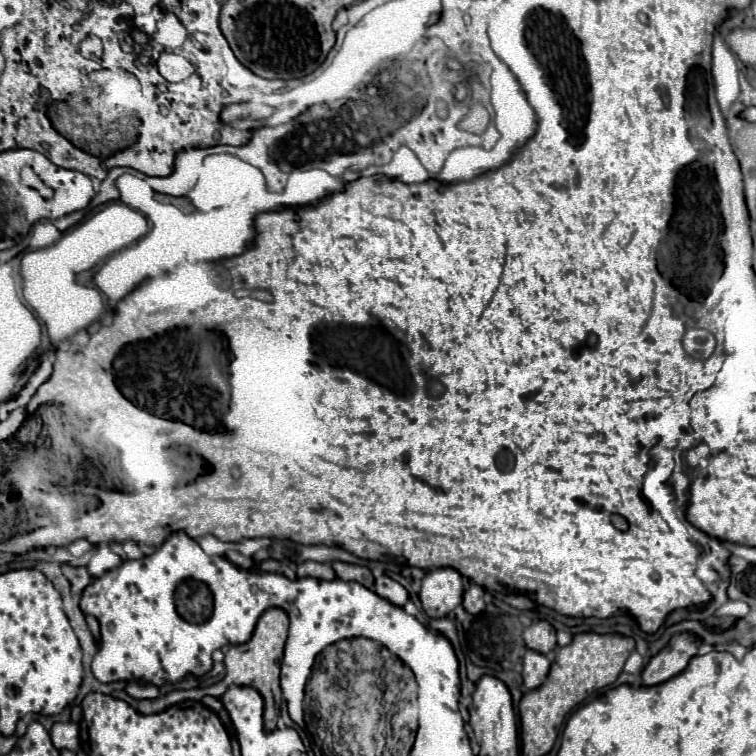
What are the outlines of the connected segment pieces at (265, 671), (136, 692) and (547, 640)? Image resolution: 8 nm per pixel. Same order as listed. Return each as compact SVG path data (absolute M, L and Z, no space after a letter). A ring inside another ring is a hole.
M267 609L251 635L247 643L241 645L231 645L225 651L225 683L227 685L245 685L245 687L255 687L263 701L265 701L265 731L271 733L276 728L277 715L279 715L279 703L281 703L281 687L279 687L279 665L283 659L283 647L287 639L287 629L289 629L289 617L283 609Z
M131 681L127 685L127 693L135 699L155 699L155 697L159 697L159 689L151 683L145 683L145 681Z
M543 619L525 629L523 641L525 641L525 645L529 649L539 651L539 653L549 653L557 645L557 637L555 637L553 625L549 621L543 621Z

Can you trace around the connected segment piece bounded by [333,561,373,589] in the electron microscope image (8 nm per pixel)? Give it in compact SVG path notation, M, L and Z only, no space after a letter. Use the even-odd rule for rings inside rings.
M335 561L333 569L335 569L335 573L337 573L339 579L343 579L343 581L357 581L357 583L365 585L367 589L373 589L373 575L371 575L371 571L367 567Z

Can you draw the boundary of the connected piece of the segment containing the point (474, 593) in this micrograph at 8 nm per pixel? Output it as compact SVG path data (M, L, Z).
M469 583L467 591L465 591L465 595L463 595L463 607L465 607L465 609L467 609L469 613L473 613L473 615L481 613L481 611L485 609L485 601L483 601L483 593L485 593L485 589L483 589L481 585L475 585L475 583Z

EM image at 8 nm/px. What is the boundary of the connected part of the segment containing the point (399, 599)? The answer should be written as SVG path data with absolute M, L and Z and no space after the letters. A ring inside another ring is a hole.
M383 575L383 577L379 577L379 579L375 581L375 593L377 593L379 597L391 601L393 605L399 605L399 607L403 607L403 605L407 603L407 599L409 599L405 587L403 587L401 583L397 583L395 579L387 577L387 575Z

